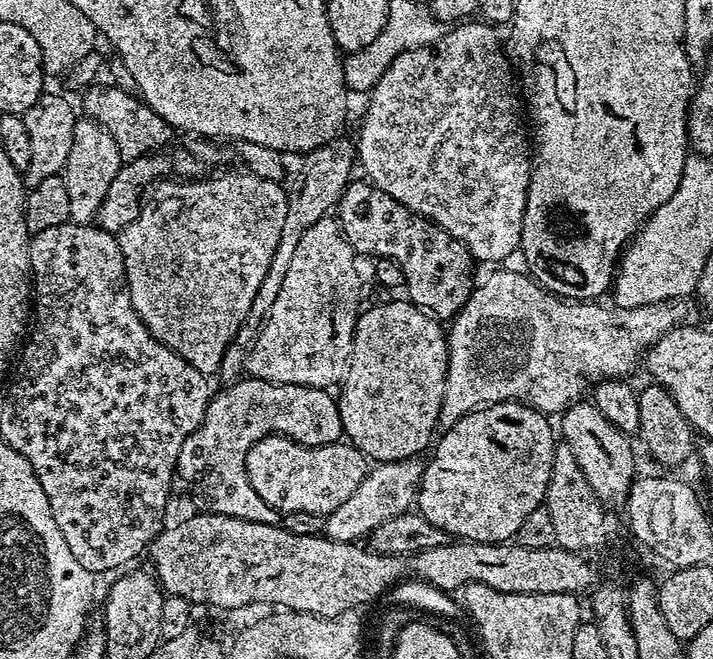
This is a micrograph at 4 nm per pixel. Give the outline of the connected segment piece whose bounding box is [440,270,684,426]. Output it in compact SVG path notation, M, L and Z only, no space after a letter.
M492 270L484 281L473 287L466 306L453 316L448 337L448 369L444 379L444 397L440 411L440 424L458 422L466 414L489 404L519 400L545 414L563 414L581 399L580 387L584 384L583 372L589 368L596 372L608 364L609 373L620 374L623 368L641 363L652 343L662 338L671 328L677 327L684 316L683 303L665 302L647 304L638 308L603 308L600 302L569 302L548 292L527 274L514 274Z

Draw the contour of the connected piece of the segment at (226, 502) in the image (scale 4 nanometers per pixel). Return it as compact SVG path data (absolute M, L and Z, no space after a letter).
M255 378L233 380L213 395L202 422L182 442L176 471L188 483L192 500L202 512L226 514L246 522L280 524L281 513L270 507L250 486L246 454L250 446L267 436L285 436L311 448L335 444L344 436L340 406L331 391L297 384L271 384Z

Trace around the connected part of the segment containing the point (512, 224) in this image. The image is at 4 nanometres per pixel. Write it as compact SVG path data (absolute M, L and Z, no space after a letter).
M460 22L449 27L444 36L438 38L432 45L412 49L409 52L398 54L390 63L386 74L378 78L378 82L372 87L368 100L368 121L360 132L358 141L358 164L364 167L364 172L369 181L375 184L390 198L402 202L411 212L417 212L428 220L433 220L442 230L446 230L458 242L462 242L468 248L473 261L489 260L492 266L499 265L506 254L514 254L514 250L520 247L522 238L522 226L526 214L526 194L530 186L530 174L534 163L533 153L530 151L530 132L526 127L526 116L522 111L522 100L518 95L518 84L514 79L514 69L509 61L505 45L496 37L497 29L491 24L483 22Z

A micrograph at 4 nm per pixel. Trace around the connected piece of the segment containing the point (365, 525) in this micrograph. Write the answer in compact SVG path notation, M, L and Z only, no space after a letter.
M384 462L377 463L365 476L357 490L342 502L336 511L325 517L323 533L334 541L355 543L365 539L371 532L380 528L386 521L393 520L402 513L409 511L416 503L416 493L420 483L421 465L416 462L409 463L408 468L400 476L401 488L396 488L392 476L388 473L389 465Z

